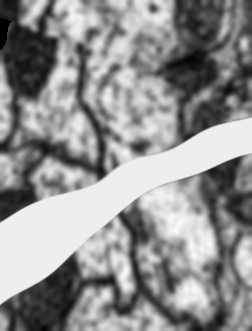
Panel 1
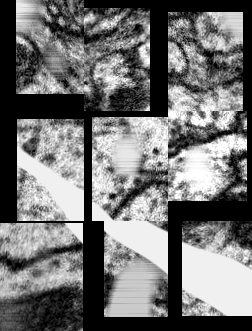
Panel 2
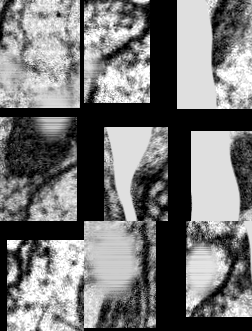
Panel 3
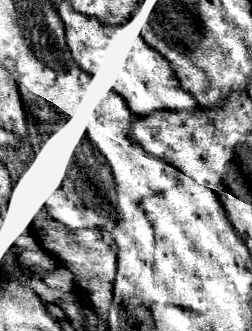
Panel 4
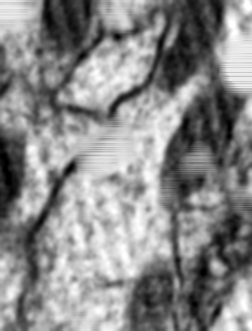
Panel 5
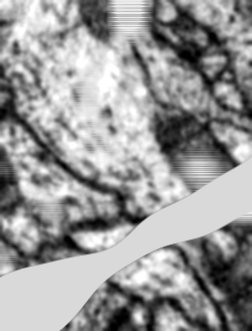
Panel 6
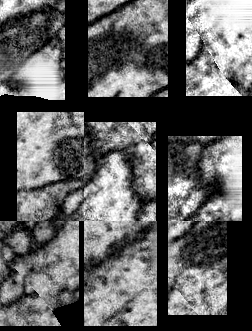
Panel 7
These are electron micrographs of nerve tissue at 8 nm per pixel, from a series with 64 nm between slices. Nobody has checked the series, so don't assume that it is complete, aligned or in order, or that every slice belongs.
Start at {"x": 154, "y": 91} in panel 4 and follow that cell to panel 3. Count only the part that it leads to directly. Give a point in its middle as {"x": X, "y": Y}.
{"x": 68, "y": 205}

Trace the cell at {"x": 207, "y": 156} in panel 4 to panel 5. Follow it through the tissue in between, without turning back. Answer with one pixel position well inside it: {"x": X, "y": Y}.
{"x": 11, "y": 181}

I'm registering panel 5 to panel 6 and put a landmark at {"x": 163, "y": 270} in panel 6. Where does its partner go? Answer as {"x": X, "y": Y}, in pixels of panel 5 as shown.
{"x": 128, "y": 65}

